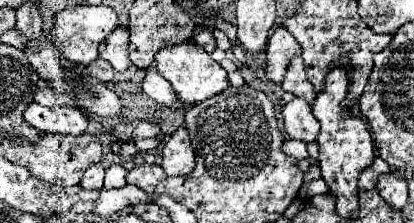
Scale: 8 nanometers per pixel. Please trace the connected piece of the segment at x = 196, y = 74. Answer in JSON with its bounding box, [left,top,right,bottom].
[156,41,230,105]

